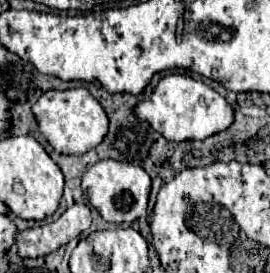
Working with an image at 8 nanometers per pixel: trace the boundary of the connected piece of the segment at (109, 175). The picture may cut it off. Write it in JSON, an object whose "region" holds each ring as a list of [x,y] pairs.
{"region":[[[99,160],[93,164],[85,174],[81,188],[93,208],[99,210],[99,214],[107,222],[117,224],[129,224],[141,216],[147,214],[147,200],[151,190],[151,178],[141,166],[133,166],[119,160]]]}

